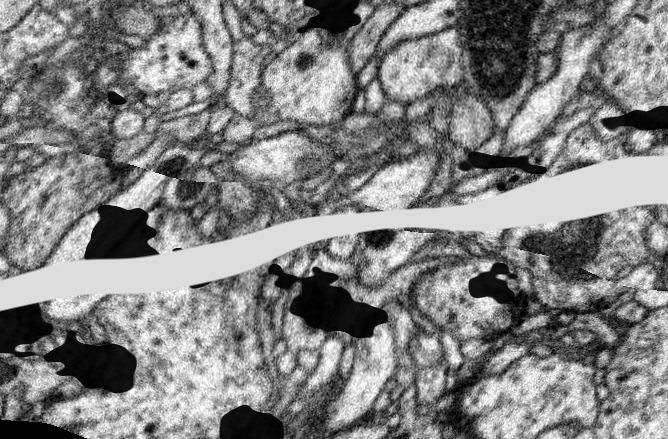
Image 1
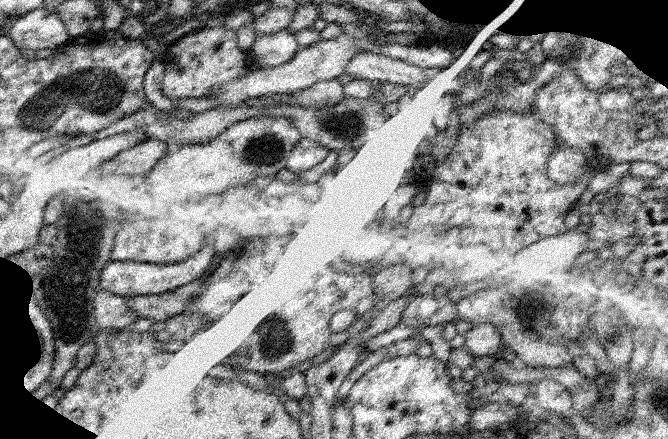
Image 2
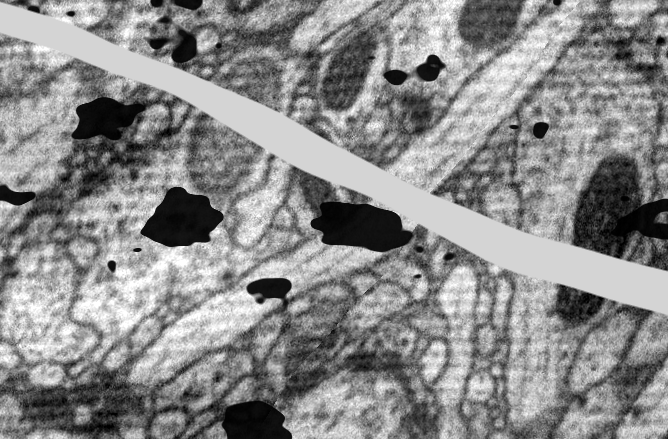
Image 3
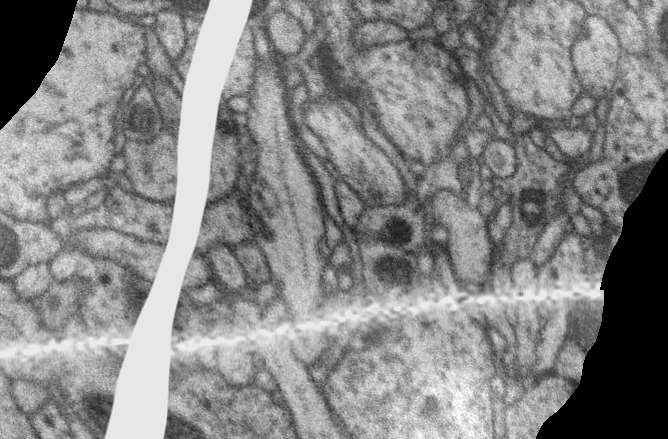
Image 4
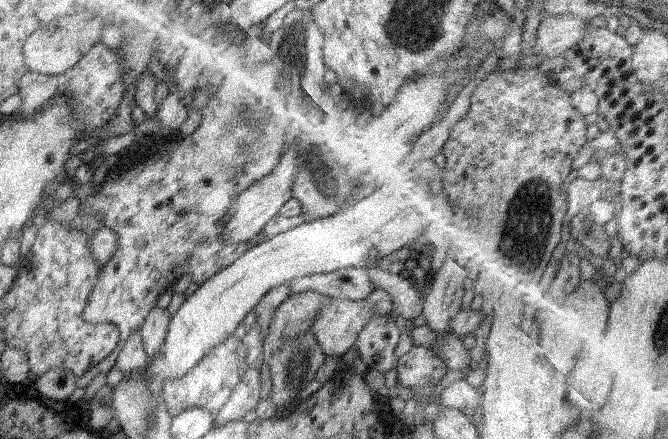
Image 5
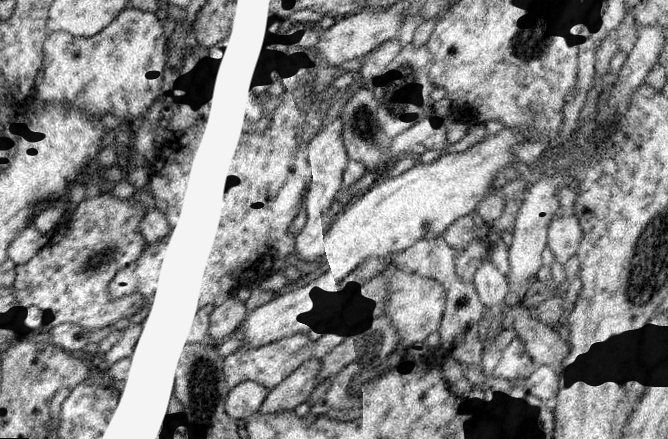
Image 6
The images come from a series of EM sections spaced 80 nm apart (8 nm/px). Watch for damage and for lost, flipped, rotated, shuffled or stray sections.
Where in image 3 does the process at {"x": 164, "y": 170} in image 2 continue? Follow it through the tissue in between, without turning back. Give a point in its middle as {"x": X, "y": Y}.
{"x": 257, "y": 208}

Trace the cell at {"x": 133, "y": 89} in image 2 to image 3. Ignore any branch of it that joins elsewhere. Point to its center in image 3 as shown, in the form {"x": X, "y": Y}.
{"x": 31, "y": 309}

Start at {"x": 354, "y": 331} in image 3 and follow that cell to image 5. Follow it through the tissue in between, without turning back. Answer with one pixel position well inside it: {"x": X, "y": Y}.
{"x": 337, "y": 329}

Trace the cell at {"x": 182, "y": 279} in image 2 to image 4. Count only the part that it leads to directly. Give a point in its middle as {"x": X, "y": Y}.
{"x": 168, "y": 26}

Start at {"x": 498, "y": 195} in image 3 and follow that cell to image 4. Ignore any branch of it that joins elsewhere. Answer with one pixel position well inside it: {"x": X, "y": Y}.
{"x": 233, "y": 361}

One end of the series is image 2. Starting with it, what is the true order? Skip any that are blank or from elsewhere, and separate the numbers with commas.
2, 1, 4, 6, 5, 3

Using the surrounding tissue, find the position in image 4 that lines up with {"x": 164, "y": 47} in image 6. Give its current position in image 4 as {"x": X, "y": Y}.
{"x": 532, "y": 110}

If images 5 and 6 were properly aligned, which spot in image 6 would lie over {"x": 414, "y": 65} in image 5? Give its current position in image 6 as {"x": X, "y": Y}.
{"x": 538, "y": 75}

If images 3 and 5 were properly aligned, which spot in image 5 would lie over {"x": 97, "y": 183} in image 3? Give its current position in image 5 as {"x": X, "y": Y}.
{"x": 105, "y": 181}

